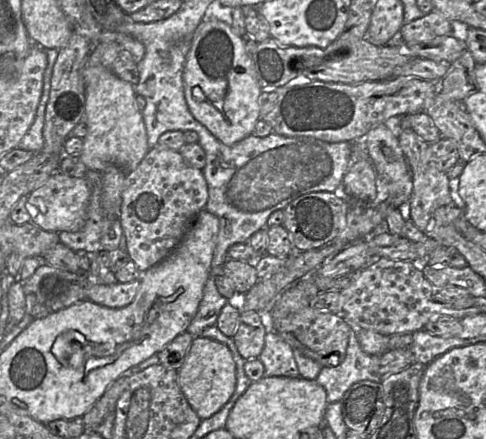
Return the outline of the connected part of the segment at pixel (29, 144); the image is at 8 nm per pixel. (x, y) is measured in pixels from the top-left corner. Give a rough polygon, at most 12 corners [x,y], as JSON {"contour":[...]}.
{"contour":[[44,50],[48,62],[35,120],[18,146],[34,153],[44,147],[43,129],[53,67],[59,51]]}

